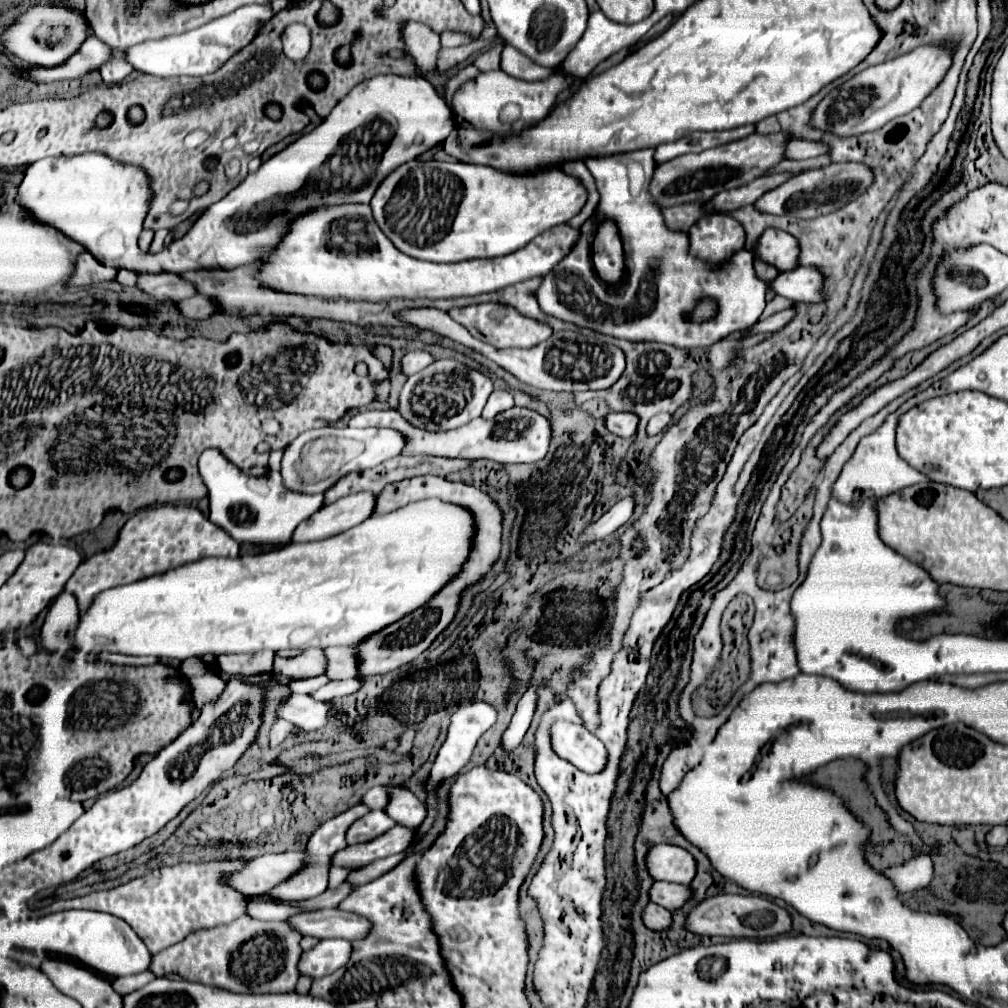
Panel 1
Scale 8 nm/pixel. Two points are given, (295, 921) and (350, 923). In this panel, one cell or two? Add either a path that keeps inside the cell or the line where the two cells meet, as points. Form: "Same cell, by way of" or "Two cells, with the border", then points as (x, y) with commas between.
Same cell, by way of (317, 926)

